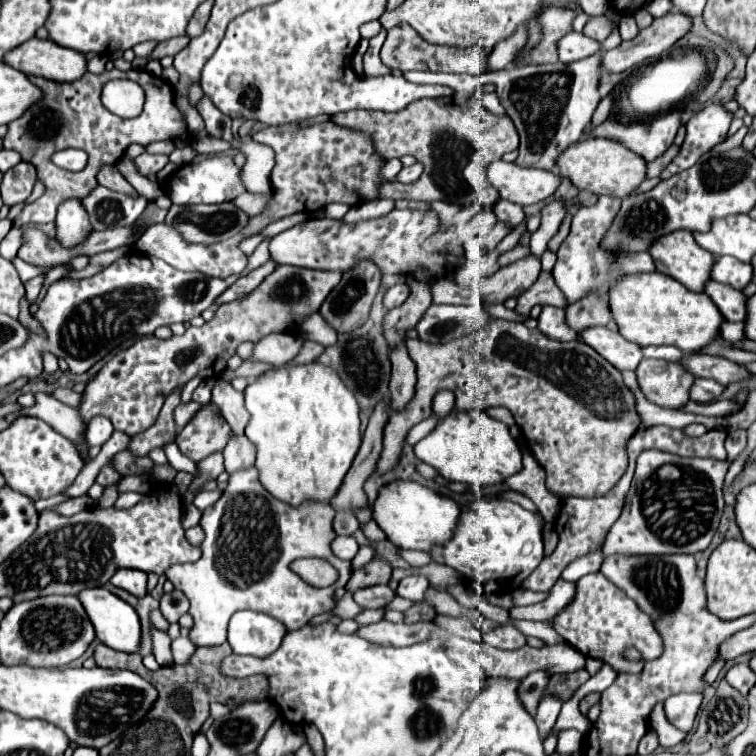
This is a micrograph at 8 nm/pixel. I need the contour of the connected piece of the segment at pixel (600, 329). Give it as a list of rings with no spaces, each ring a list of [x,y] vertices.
[[[595,326],[581,332],[585,344],[589,344],[595,352],[599,352],[609,364],[613,364],[619,372],[637,370],[643,352],[641,346],[625,340],[619,332],[611,332],[605,326]]]

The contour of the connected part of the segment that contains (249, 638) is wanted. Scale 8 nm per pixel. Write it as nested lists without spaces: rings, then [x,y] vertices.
[[[241,610],[231,616],[227,642],[231,644],[233,654],[267,658],[281,646],[285,632],[287,628],[275,618],[253,610]]]

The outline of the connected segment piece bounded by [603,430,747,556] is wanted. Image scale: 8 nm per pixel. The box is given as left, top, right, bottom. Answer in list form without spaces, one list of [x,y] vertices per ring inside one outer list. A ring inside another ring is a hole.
[[[735,430],[727,438],[727,462],[713,458],[683,458],[661,450],[645,450],[637,458],[637,470],[625,496],[619,520],[611,526],[603,552],[607,554],[697,554],[705,550],[723,514],[723,478],[731,460],[745,448],[747,430]]]

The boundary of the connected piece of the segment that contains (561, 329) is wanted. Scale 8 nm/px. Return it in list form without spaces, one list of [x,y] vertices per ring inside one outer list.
[[[543,306],[539,320],[539,330],[543,336],[547,336],[549,340],[557,340],[557,342],[571,342],[577,338],[577,334],[573,334],[573,330],[565,328],[565,310],[563,308],[555,308],[555,306]]]

